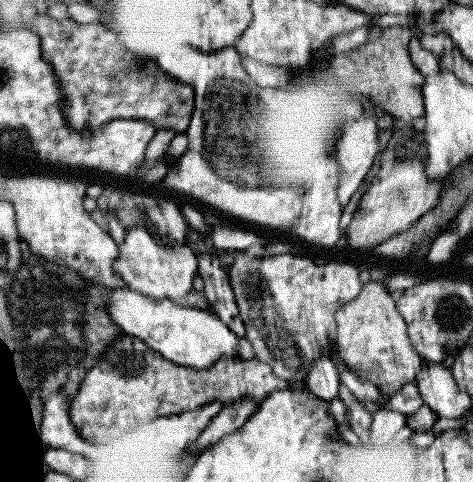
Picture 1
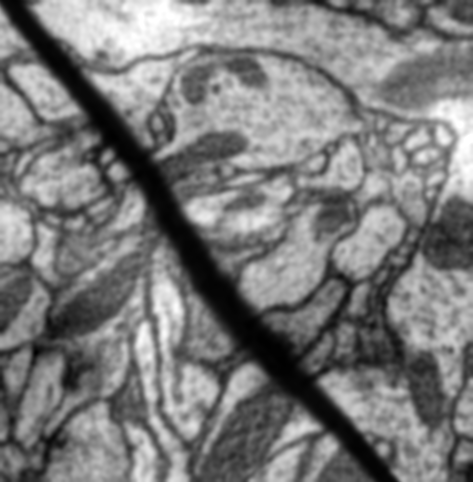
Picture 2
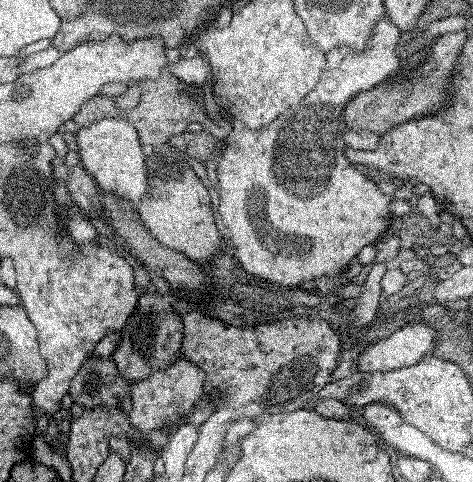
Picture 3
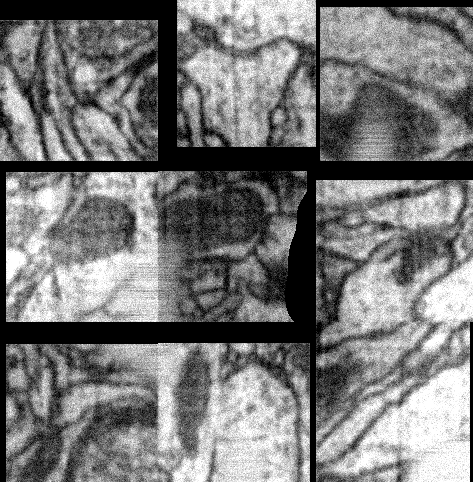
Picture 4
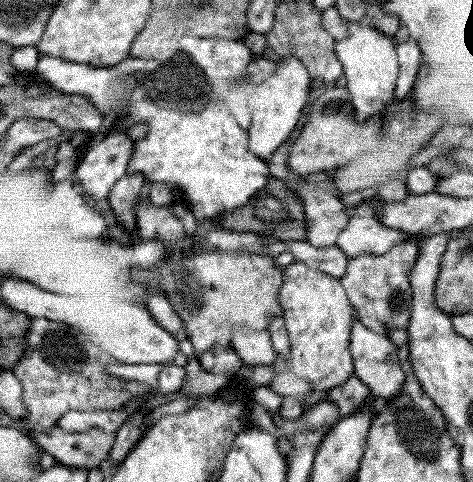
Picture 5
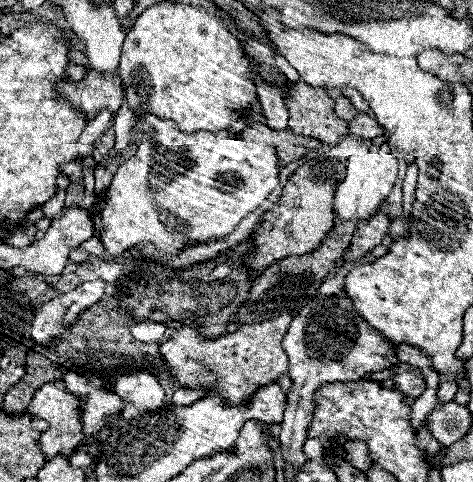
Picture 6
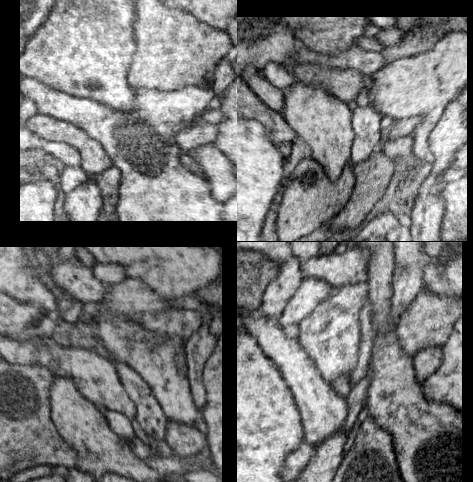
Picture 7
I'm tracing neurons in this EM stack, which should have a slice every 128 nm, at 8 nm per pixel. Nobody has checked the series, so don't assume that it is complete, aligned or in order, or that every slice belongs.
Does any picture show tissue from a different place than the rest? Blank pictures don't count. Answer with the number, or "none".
none

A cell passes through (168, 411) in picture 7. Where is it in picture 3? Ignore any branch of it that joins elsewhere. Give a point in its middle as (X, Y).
(240, 429)

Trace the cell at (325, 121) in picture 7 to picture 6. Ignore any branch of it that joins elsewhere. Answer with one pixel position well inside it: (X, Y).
(370, 172)

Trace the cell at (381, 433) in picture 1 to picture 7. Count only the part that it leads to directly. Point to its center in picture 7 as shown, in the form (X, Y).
(207, 481)

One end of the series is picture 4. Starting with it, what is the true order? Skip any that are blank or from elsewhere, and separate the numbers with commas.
4, 2, 6, 3, 1, 5, 7

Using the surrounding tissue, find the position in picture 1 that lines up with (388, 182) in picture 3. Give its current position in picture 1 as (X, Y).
(144, 171)

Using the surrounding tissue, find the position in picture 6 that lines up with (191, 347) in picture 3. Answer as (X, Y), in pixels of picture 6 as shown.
(277, 344)

